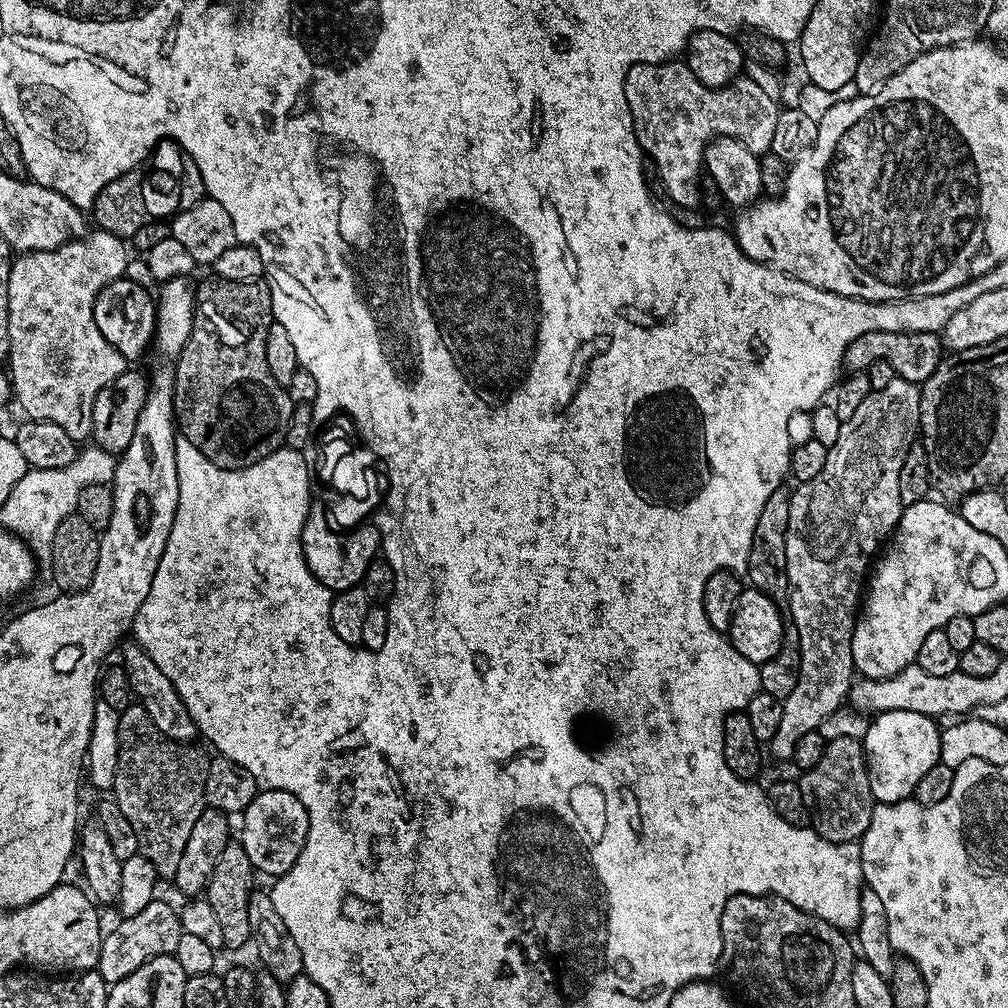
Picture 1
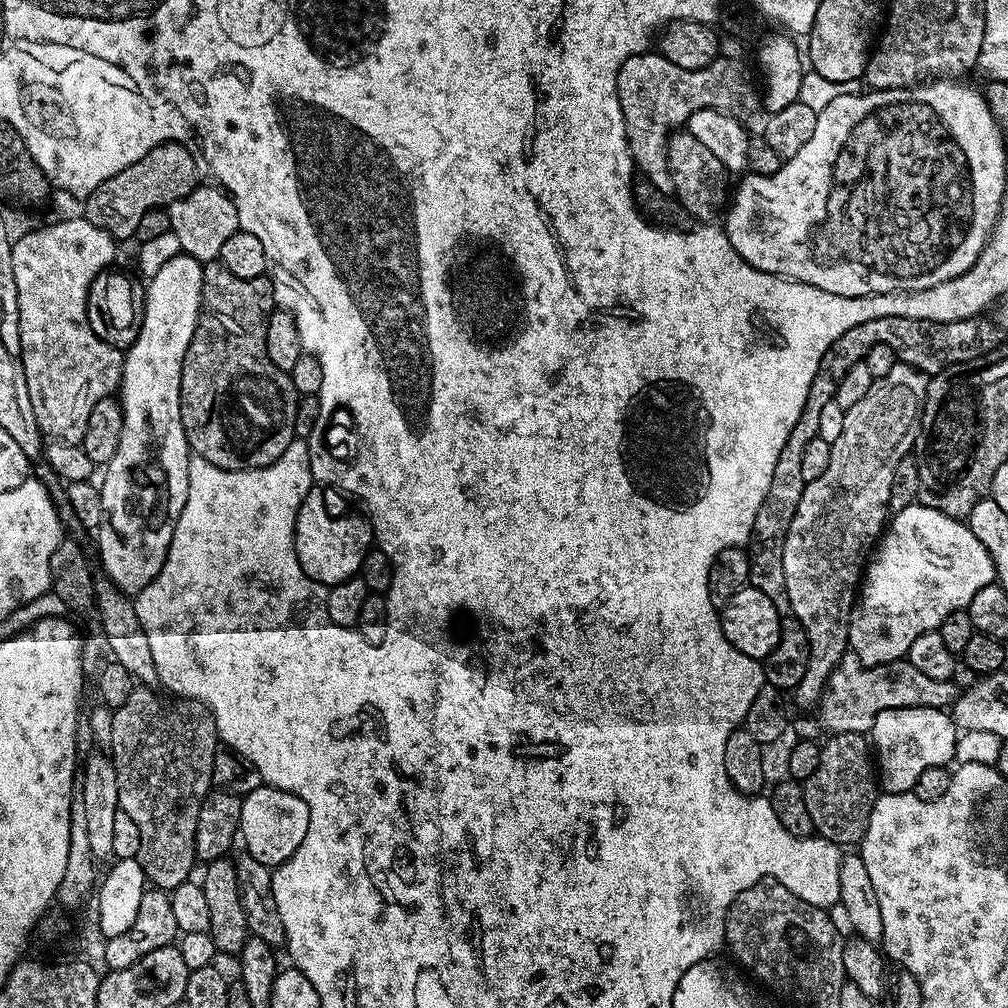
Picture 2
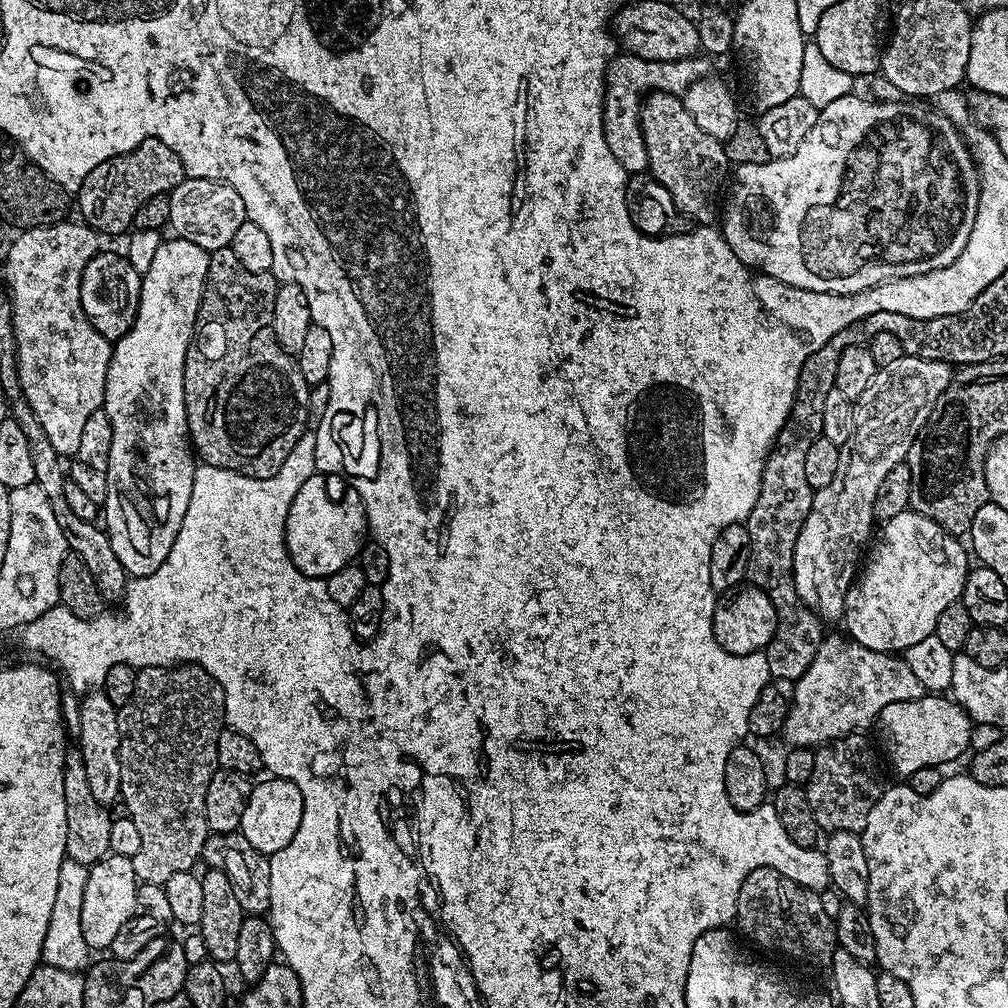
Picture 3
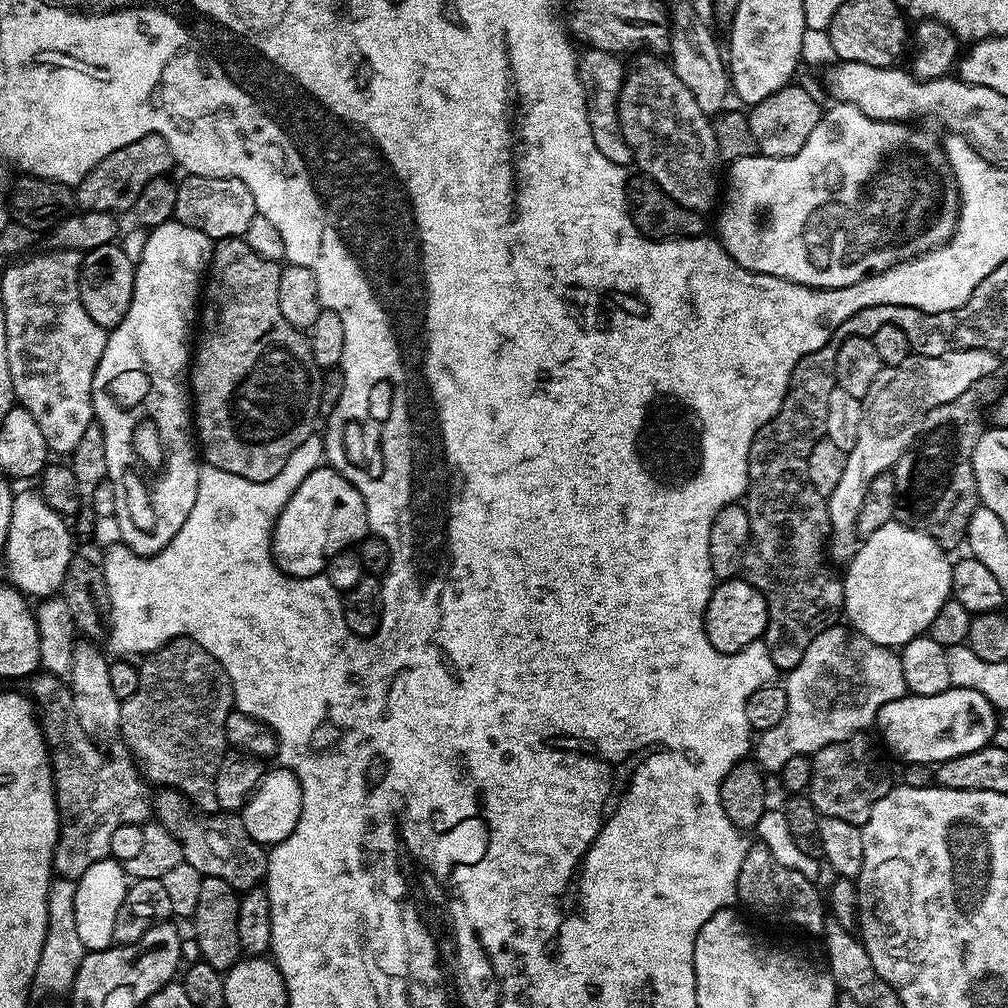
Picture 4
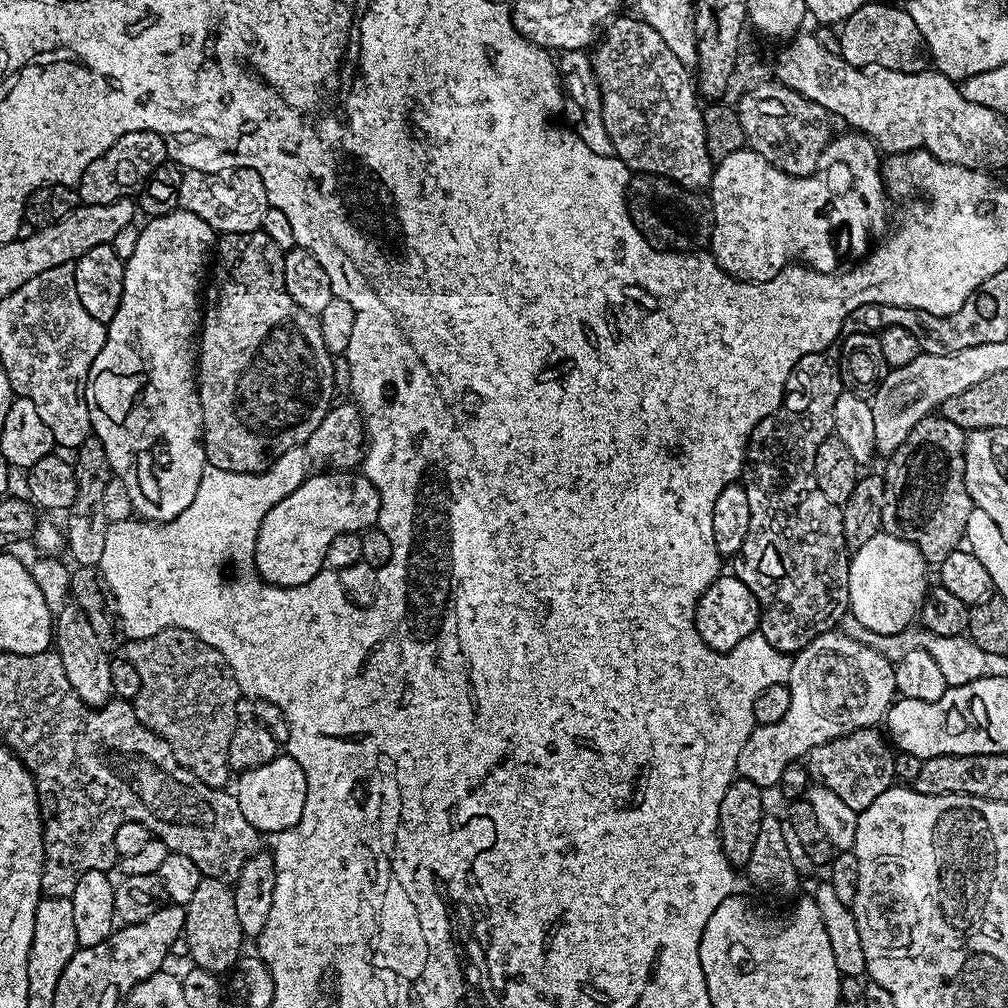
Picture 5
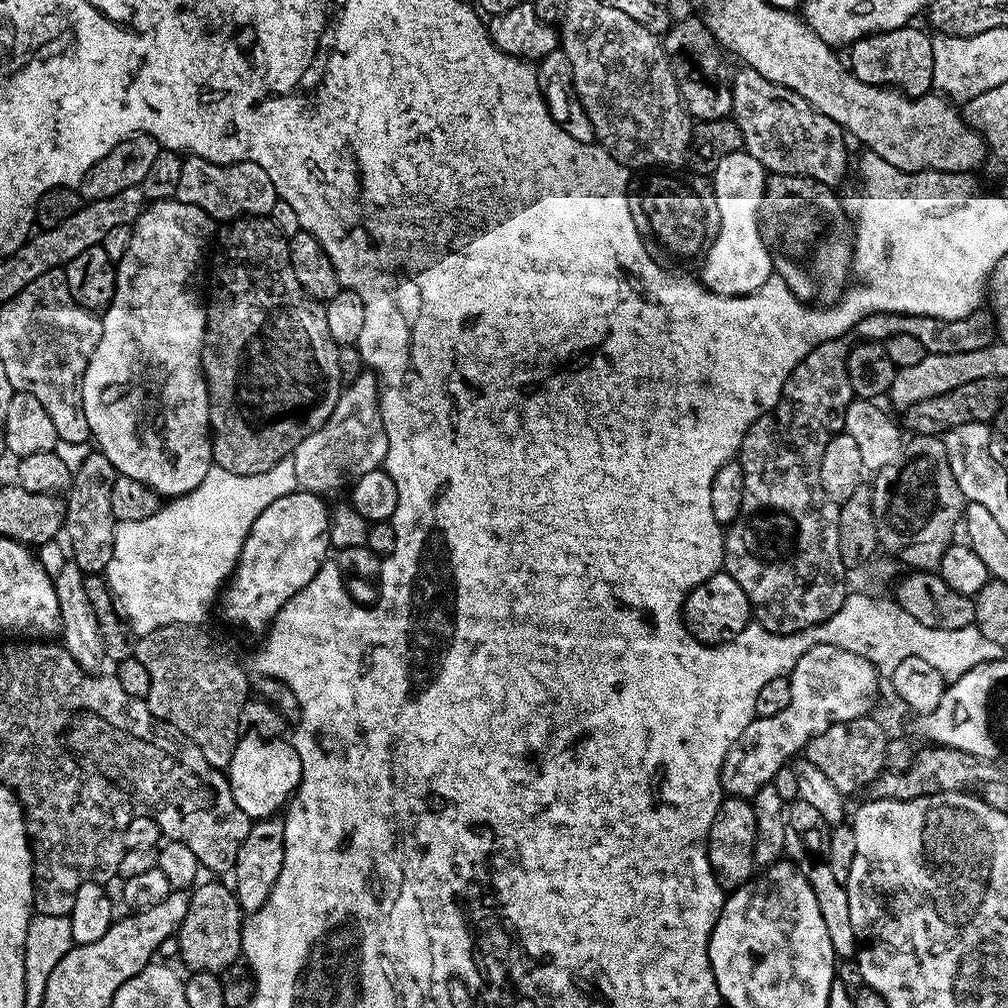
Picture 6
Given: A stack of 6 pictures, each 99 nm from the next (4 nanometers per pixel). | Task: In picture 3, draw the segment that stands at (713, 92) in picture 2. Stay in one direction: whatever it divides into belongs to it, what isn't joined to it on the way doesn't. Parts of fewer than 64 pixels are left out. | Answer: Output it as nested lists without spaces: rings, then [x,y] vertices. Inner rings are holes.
[[[617,54],[608,63],[604,75],[604,109],[602,110],[602,126],[606,134],[606,146],[610,146],[610,154],[618,158],[618,162],[629,174],[648,172],[648,155],[646,142],[640,129],[640,106],[650,92],[671,92],[682,94],[694,81],[707,77],[708,64],[701,58],[675,60],[674,62],[654,62],[646,58],[638,58],[627,54]]]

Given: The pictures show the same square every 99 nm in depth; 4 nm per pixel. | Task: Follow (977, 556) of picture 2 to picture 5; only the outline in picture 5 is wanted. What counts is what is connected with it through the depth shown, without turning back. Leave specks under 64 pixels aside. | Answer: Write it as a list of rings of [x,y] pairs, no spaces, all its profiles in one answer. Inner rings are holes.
[[[881,530],[866,546],[855,549],[848,561],[850,614],[876,634],[893,636],[905,631],[926,603],[930,592],[928,571],[930,565],[918,546]]]

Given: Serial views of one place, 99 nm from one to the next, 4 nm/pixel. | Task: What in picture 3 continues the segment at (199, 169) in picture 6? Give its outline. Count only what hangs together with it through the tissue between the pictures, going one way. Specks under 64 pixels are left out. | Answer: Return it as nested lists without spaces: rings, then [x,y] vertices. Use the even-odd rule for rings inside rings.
[[[186,178],[168,193],[170,202],[170,218],[167,227],[173,228],[175,235],[186,242],[194,242],[194,246],[202,246],[210,254],[219,248],[231,245],[238,226],[248,219],[246,206],[242,202],[242,194],[234,190],[234,186],[224,184],[220,180],[206,178]]]

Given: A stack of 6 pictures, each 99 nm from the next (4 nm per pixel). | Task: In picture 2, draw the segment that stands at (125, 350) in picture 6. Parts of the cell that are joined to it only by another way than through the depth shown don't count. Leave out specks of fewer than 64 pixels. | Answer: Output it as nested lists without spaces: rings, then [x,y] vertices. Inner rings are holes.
[[[183,254],[170,258],[170,262],[166,262],[166,266],[162,266],[162,270],[147,281],[142,326],[138,330],[138,338],[134,338],[132,345],[124,352],[124,369],[118,389],[120,409],[124,415],[122,438],[118,442],[118,450],[114,450],[114,458],[110,458],[103,469],[104,481],[98,484],[102,498],[102,522],[98,535],[103,575],[120,591],[129,594],[142,591],[162,570],[174,538],[174,526],[182,514],[182,506],[186,506],[190,449],[182,430],[180,379],[186,350],[200,320],[203,281],[204,264],[201,261]]]

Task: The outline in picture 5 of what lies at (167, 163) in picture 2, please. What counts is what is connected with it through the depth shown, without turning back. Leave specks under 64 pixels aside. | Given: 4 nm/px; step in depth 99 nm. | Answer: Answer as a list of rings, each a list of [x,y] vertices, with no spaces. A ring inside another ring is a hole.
[[[150,130],[127,132],[106,150],[86,170],[82,170],[80,183],[75,185],[76,195],[80,204],[109,204],[115,200],[132,198],[139,193],[149,174],[169,159],[166,142],[163,136]]]

